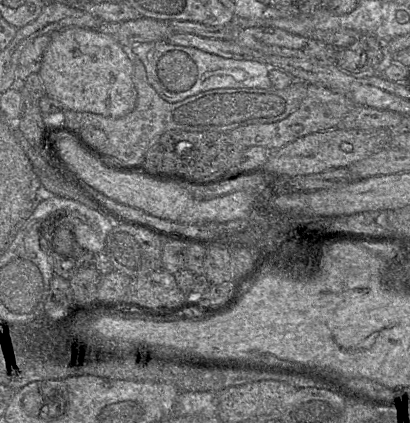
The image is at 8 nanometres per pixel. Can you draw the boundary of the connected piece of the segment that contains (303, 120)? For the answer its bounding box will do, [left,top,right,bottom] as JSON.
[226,83,355,150]

